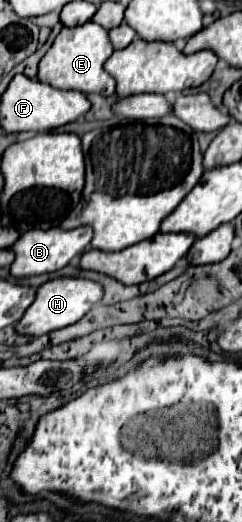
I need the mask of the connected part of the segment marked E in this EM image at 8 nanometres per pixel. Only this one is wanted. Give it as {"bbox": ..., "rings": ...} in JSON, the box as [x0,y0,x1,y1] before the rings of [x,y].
{"bbox":[37,21,115,95],"rings":[[[89,21],[85,25],[77,25],[77,27],[63,27],[61,33],[57,35],[53,47],[41,59],[37,79],[41,83],[53,85],[57,89],[77,89],[81,93],[113,95],[115,79],[103,69],[105,61],[113,55],[113,51],[115,49],[111,45],[109,33],[93,21]]]}

